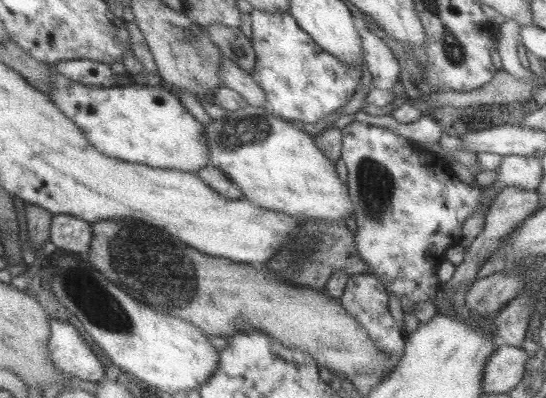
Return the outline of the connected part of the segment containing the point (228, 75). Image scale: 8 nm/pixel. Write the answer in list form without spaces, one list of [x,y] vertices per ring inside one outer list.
[[[223,58],[220,73],[224,85],[238,91],[247,104],[255,107],[267,107],[267,93],[251,73],[243,69],[231,58]]]

